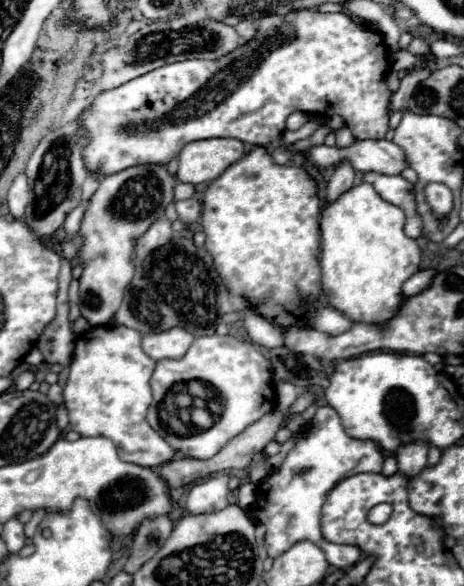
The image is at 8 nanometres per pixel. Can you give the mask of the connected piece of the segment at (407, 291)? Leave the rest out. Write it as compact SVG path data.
M420 270L416 272L410 280L404 282L402 286L402 298L410 298L410 296L416 296L420 290L424 290L424 286L428 286L428 282L432 282L434 278L434 272L432 270Z

